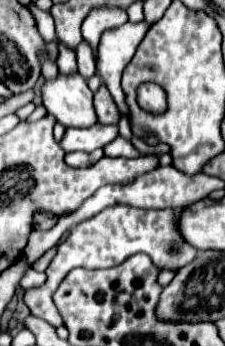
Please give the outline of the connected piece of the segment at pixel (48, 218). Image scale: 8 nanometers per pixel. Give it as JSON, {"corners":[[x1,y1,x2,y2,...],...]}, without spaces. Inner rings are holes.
{"corners":[[39,211,37,215,33,215,33,229,37,231,47,231,57,223,57,217,53,213,47,211]]}

